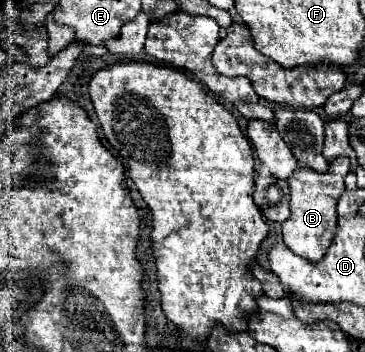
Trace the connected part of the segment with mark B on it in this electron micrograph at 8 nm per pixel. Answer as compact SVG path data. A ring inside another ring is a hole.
M337 156L329 162L329 170L323 174L317 174L315 170L309 168L299 168L297 174L293 172L287 182L291 190L291 216L281 224L283 230L283 240L289 246L289 250L297 252L309 262L319 262L329 248L329 242L333 240L333 230L335 230L335 218L337 218L337 198L345 190L345 176L349 172L349 158L347 156Z

